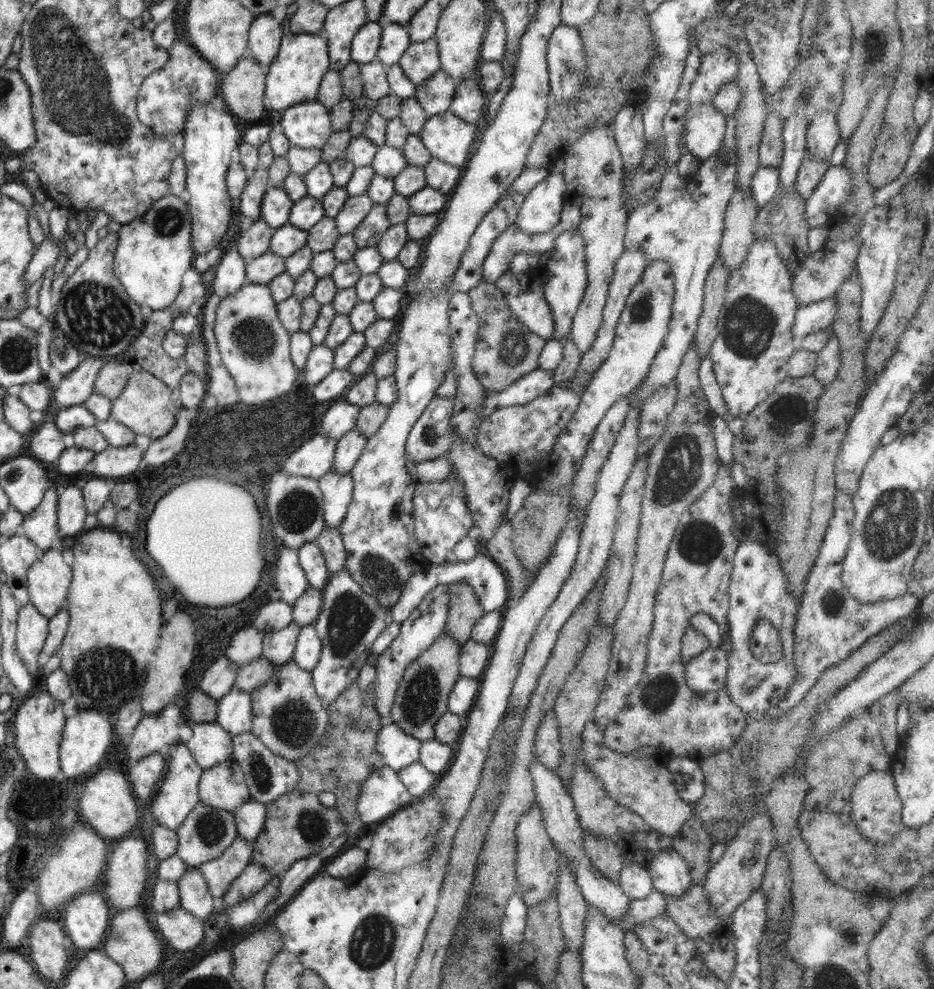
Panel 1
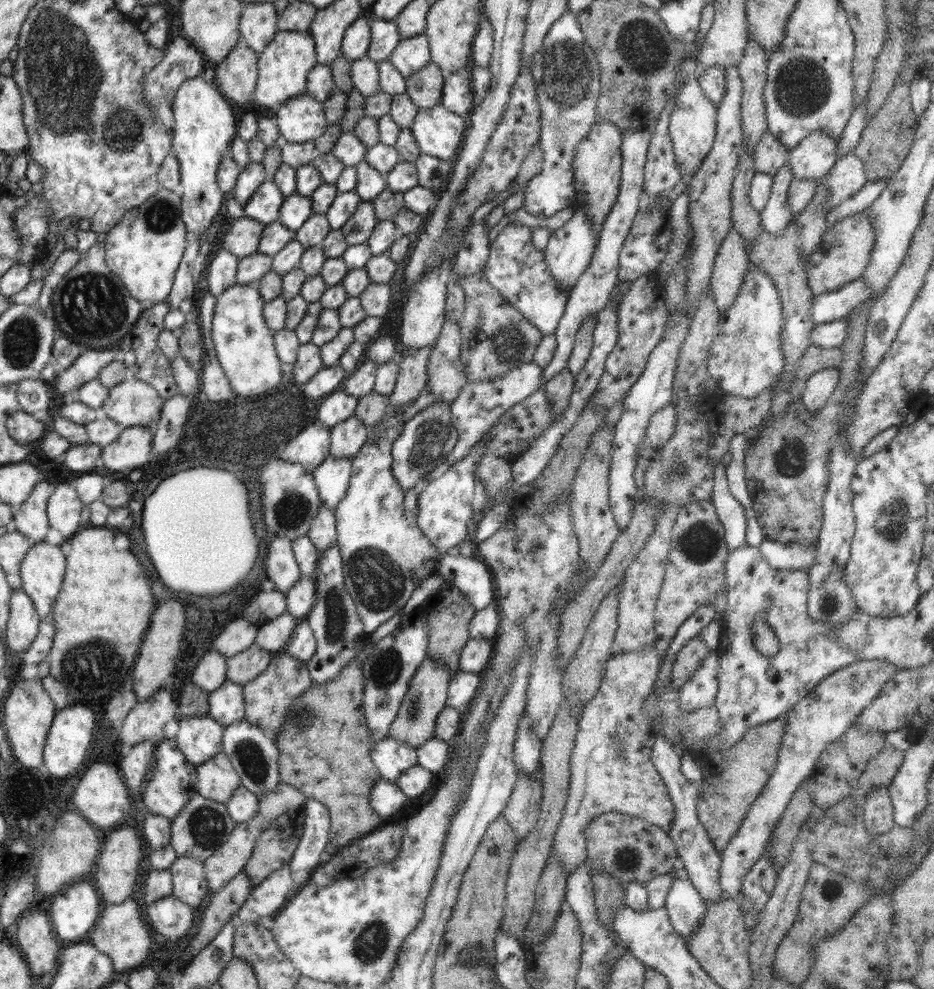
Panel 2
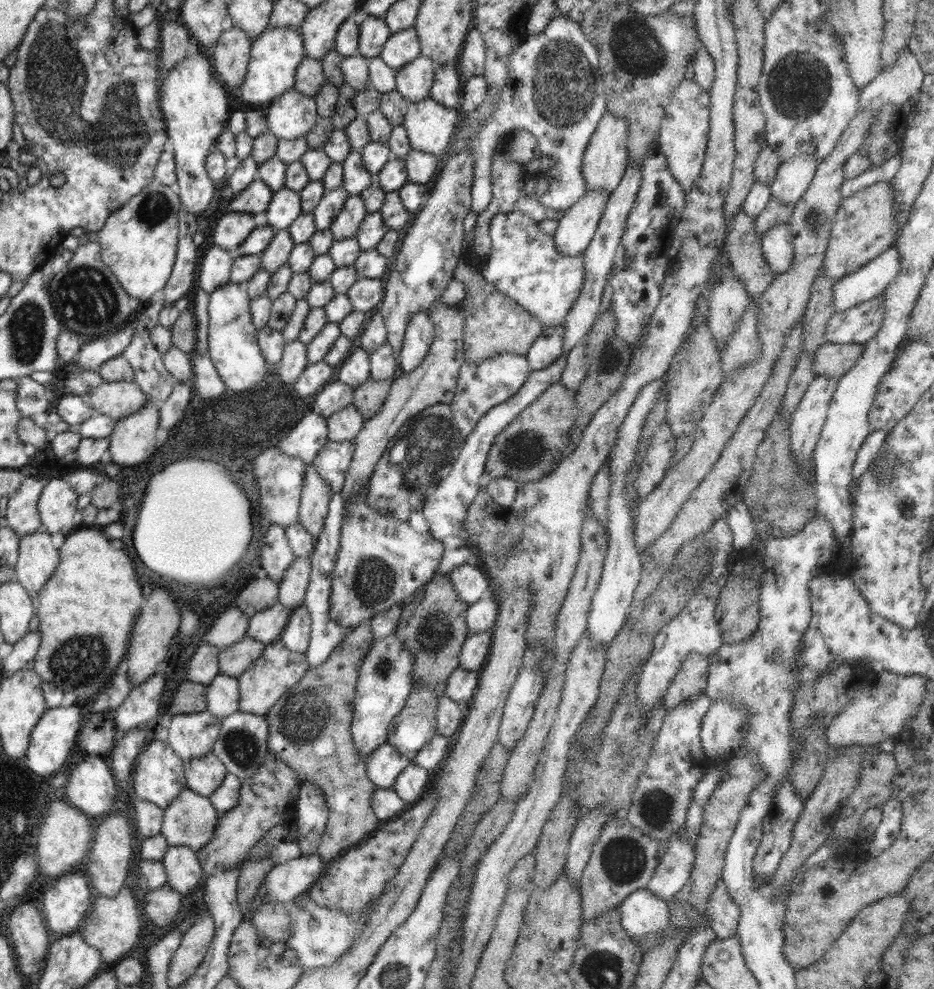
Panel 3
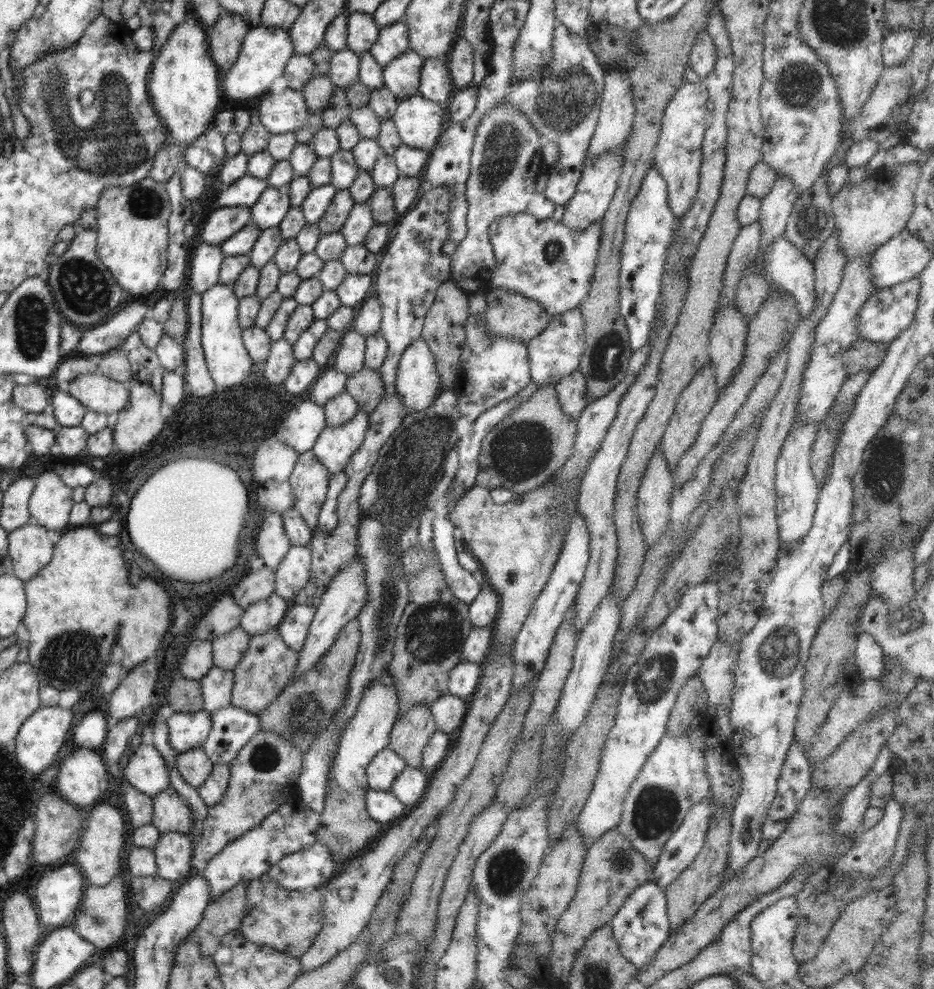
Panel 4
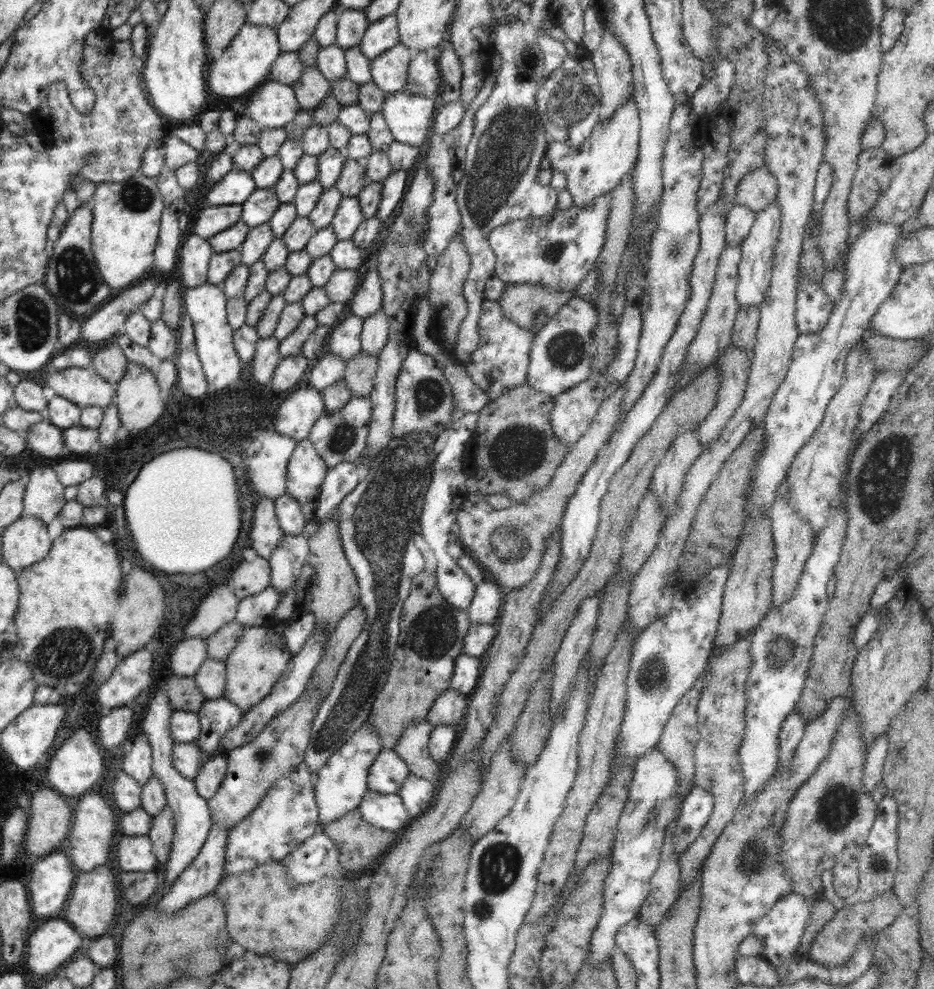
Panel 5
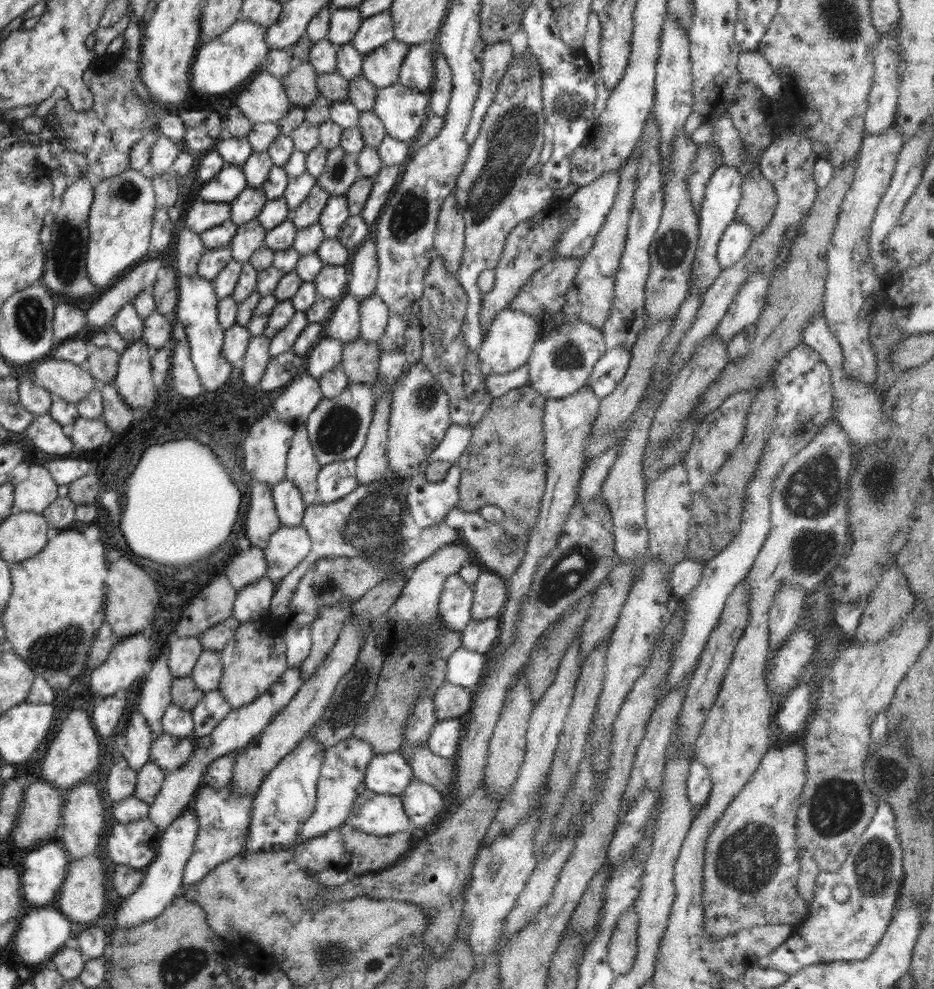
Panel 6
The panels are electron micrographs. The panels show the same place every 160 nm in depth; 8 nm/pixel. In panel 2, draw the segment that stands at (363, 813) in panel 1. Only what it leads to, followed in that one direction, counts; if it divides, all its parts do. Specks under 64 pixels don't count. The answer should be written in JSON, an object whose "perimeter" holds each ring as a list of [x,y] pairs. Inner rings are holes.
{"perimeter":[[[381,778],[370,793],[370,804],[374,812],[382,819],[388,819],[402,808],[408,800],[407,796],[398,788],[397,783]]]}

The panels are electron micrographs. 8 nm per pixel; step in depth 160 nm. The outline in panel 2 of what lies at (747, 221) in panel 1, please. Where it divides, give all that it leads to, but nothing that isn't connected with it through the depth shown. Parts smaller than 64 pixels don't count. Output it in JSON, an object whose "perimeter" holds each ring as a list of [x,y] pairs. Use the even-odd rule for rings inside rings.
{"perimeter":[[[732,225],[716,253],[709,285],[712,288],[714,302],[721,314],[724,314],[727,308],[734,304],[742,289],[744,273],[751,266],[750,256],[744,247],[744,239]]]}

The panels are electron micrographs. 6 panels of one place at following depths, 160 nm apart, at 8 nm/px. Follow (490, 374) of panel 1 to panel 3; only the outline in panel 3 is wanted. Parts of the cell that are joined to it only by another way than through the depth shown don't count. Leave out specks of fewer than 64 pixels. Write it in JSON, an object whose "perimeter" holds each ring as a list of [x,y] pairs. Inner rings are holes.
{"perimeter":[[[462,267],[456,270],[453,279],[458,279],[466,288],[464,300],[457,306],[465,318],[463,330],[465,360],[477,363],[502,354],[524,356],[528,354],[534,340],[541,336],[543,324],[511,298],[500,293],[492,284],[486,284],[484,278],[472,268]]]}

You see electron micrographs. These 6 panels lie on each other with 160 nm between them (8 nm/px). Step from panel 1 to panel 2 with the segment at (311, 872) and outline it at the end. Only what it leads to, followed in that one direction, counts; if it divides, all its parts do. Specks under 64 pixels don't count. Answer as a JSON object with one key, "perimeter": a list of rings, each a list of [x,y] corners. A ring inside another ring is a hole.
{"perimeter":[[[306,798],[304,803],[302,838],[288,864],[292,872],[322,864],[326,859],[326,844],[330,840],[330,811],[318,800]]]}

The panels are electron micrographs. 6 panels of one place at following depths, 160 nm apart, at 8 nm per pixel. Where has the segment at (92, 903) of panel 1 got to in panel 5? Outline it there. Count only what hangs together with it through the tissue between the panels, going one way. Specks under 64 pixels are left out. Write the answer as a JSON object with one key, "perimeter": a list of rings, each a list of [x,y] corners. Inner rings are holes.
{"perimeter":[[[57,850],[38,858],[28,884],[31,910],[36,921],[56,918],[68,900],[76,872],[69,858]]]}

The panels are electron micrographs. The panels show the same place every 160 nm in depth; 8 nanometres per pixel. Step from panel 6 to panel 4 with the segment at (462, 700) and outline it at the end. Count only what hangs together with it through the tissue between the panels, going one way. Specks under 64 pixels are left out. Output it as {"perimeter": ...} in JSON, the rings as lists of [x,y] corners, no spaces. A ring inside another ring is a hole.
{"perimeter":[[[450,694],[434,700],[429,705],[437,731],[447,735],[463,725],[468,705]]]}

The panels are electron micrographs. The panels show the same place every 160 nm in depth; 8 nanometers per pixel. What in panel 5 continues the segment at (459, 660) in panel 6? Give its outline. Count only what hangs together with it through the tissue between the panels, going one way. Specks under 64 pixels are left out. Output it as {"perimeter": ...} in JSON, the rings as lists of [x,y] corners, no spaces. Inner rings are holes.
{"perimeter":[[[460,654],[454,661],[451,689],[469,697],[481,677],[482,659],[467,654]]]}

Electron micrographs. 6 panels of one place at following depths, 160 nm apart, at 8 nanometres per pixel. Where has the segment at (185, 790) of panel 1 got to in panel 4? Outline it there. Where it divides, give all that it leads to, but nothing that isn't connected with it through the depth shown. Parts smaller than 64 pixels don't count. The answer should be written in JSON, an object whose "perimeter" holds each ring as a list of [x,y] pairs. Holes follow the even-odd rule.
{"perimeter":[[[142,744],[130,756],[122,775],[127,784],[152,798],[170,787],[168,763],[153,744]]]}

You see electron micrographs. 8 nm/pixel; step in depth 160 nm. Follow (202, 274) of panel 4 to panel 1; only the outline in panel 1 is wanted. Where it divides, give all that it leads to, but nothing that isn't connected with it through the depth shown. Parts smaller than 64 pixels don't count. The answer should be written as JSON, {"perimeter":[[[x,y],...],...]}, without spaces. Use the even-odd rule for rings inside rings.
{"perimeter":[[[232,249],[225,252],[220,264],[217,264],[216,276],[208,288],[209,292],[214,292],[223,299],[234,294],[246,282],[245,258]]]}

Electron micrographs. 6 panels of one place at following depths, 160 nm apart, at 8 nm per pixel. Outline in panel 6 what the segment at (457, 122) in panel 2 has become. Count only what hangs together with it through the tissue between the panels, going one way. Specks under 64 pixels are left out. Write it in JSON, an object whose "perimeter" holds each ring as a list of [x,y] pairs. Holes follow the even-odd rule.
{"perimeter":[[[396,82],[387,87],[377,87],[373,111],[383,122],[388,135],[408,144],[412,140],[416,140],[419,130],[422,128],[425,120],[431,115],[428,106],[428,94]]]}

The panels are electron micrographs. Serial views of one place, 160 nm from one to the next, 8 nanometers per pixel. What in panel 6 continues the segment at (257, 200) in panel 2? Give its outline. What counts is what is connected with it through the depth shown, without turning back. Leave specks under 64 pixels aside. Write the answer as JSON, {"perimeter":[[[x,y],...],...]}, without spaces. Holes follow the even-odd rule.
{"perimeter":[[[227,164],[212,178],[203,182],[198,192],[202,201],[230,203],[247,187],[243,170],[236,165]]]}

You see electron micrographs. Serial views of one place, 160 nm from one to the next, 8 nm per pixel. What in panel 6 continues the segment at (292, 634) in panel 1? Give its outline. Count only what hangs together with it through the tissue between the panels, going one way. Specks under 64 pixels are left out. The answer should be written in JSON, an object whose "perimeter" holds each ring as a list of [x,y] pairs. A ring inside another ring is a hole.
{"perimeter":[[[264,576],[237,590],[233,604],[233,617],[240,623],[257,621],[266,614],[271,605],[275,584]]]}

